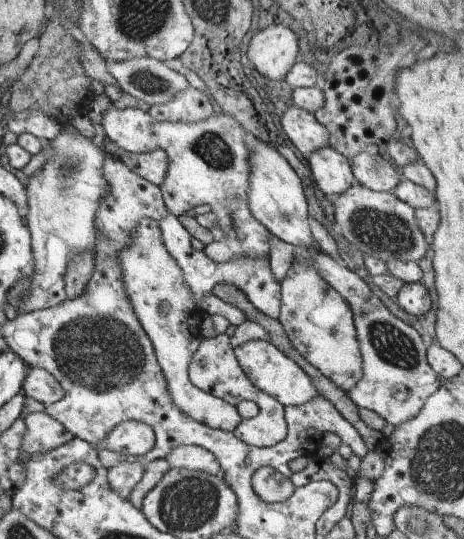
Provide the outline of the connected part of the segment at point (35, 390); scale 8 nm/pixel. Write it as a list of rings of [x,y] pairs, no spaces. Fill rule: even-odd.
[[[38,366],[29,368],[22,387],[28,398],[35,399],[47,407],[64,397],[64,389],[48,370]]]

